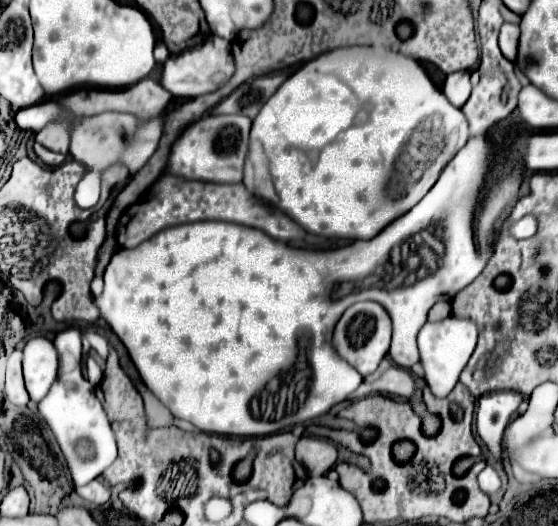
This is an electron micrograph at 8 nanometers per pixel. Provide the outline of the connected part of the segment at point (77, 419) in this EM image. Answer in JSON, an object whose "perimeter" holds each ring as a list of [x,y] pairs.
{"perimeter":[[[74,326],[62,330],[54,338],[53,343],[60,356],[58,380],[52,384],[50,392],[46,394],[44,398],[46,404],[38,402],[38,412],[42,414],[52,434],[56,436],[56,442],[60,444],[74,486],[84,486],[94,478],[98,478],[116,460],[116,440],[110,422],[104,414],[104,408],[94,394],[94,386],[82,375],[82,355],[80,355],[82,340],[78,340],[78,336],[82,336],[82,330]]]}

